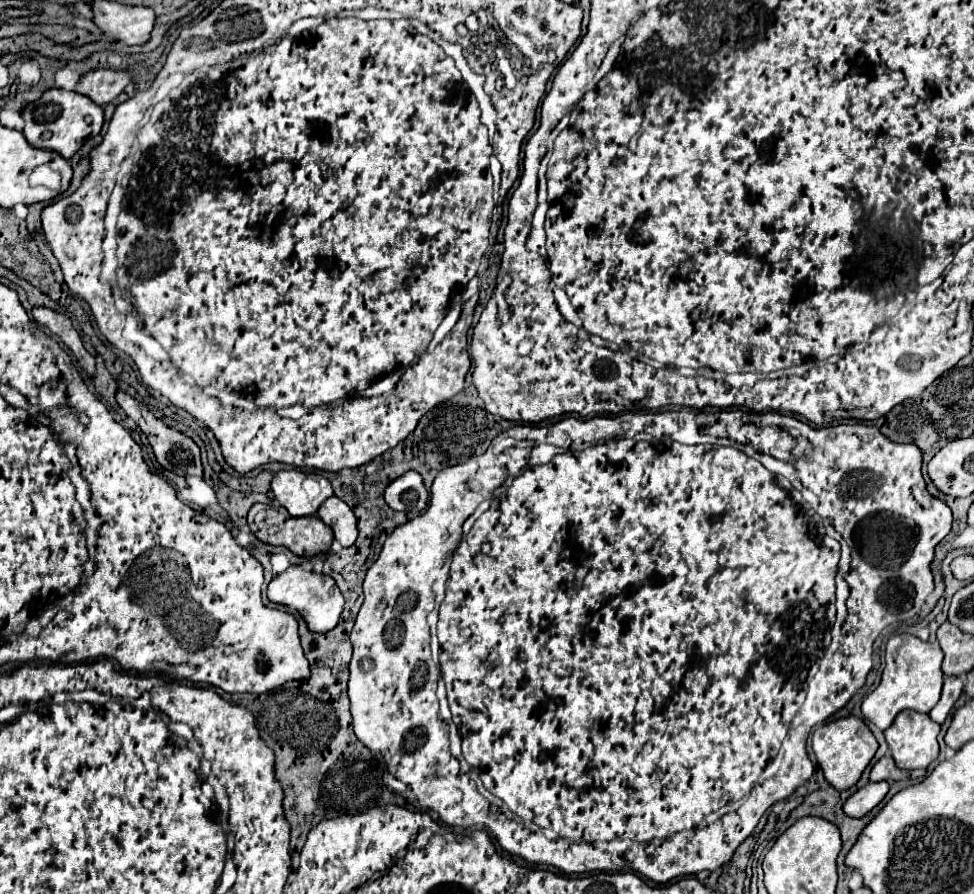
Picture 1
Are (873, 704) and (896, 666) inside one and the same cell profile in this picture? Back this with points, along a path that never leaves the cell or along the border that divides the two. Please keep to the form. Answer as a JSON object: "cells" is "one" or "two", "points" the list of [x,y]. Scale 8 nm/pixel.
{"cells":"one","points":[[896,690]]}

